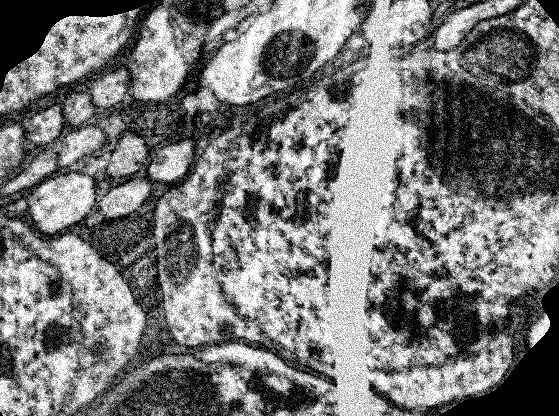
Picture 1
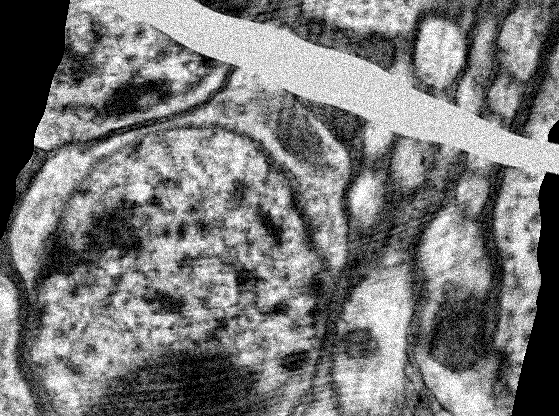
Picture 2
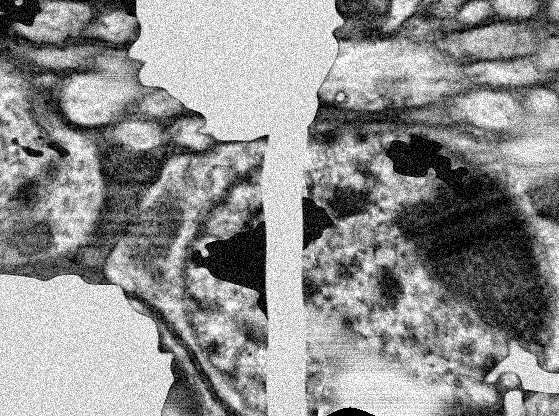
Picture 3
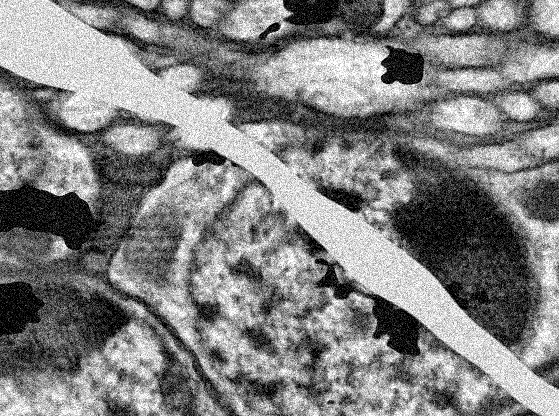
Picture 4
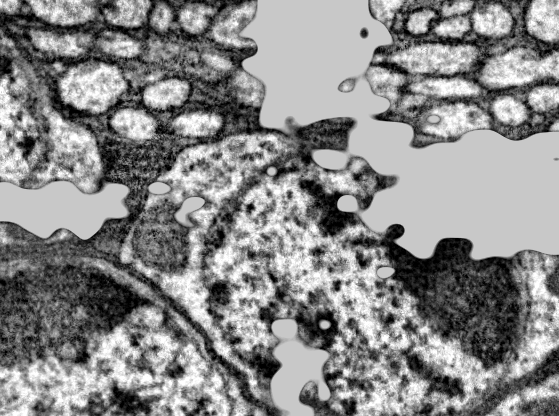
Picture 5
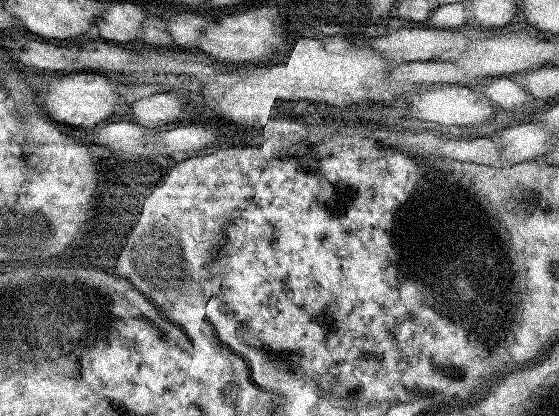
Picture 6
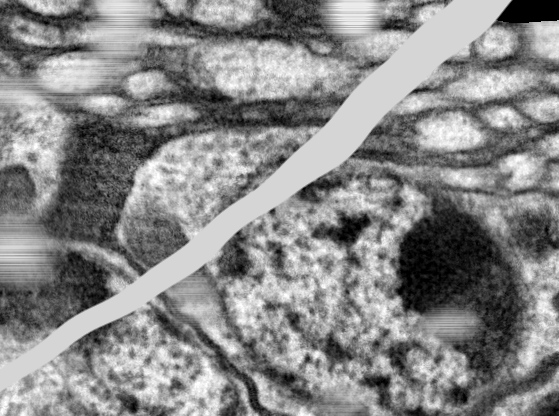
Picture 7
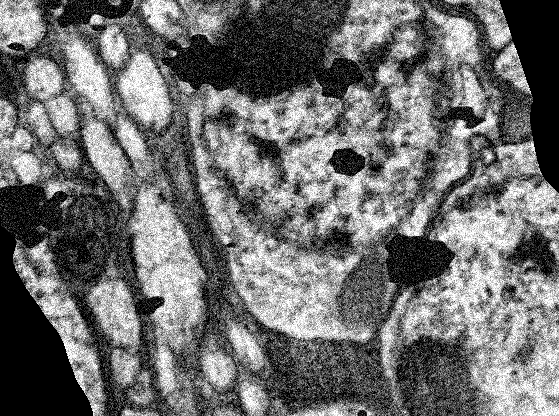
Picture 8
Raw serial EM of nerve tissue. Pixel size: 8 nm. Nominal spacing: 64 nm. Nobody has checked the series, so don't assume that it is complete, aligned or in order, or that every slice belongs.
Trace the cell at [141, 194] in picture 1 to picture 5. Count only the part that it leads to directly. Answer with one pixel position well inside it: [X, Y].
[139, 124]

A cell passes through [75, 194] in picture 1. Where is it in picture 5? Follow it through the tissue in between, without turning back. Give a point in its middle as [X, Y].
[92, 87]

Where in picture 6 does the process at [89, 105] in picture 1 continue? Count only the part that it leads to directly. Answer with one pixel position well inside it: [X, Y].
[154, 27]

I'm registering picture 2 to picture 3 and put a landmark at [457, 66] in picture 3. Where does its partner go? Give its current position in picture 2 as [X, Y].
[367, 407]

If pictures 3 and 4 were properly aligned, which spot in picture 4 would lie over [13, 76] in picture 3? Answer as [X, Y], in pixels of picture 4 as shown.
[16, 91]

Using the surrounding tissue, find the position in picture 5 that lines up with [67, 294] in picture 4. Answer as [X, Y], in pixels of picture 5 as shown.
[77, 278]

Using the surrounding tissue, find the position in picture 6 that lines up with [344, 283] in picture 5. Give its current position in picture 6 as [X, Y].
[348, 269]

